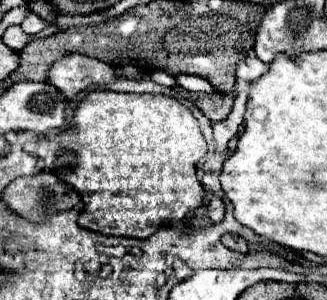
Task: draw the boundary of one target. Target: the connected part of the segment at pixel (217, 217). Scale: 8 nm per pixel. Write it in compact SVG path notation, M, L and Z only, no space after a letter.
M212 196L208 204L208 216L212 222L220 222L224 218L224 202L220 196Z

